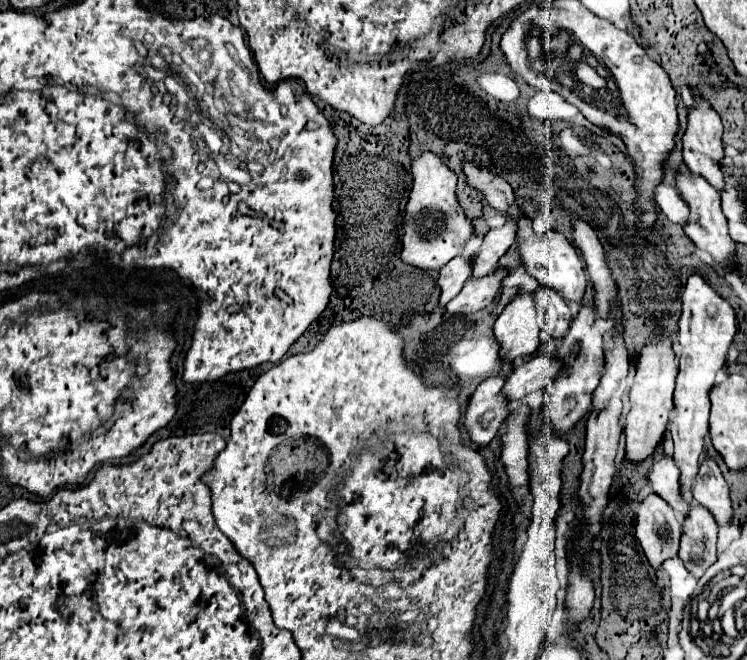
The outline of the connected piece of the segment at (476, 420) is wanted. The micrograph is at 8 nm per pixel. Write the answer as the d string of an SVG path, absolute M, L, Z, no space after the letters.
M487 378L469 398L463 426L469 428L469 440L475 446L489 444L509 416L509 406L501 396L501 388L503 378Z

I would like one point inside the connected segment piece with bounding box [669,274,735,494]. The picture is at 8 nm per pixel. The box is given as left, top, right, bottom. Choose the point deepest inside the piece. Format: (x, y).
(707, 325)

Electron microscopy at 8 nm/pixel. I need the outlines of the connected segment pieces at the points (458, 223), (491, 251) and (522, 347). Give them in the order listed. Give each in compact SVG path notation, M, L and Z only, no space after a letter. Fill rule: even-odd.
M423 152L415 160L411 160L413 174L413 186L409 192L409 202L405 208L405 226L403 226L403 252L401 260L409 266L421 268L421 270L439 270L455 256L461 256L467 240L473 234L473 224L465 216L463 208L459 206L459 200L455 196L455 184L457 174L441 162L441 158L433 152ZM431 214L439 214L443 218L443 224L437 232L425 232L425 222Z
M507 220L503 228L495 228L485 234L481 248L471 260L471 266L473 266L471 278L483 278L497 268L499 258L515 242L515 230L517 230L517 224L513 220Z
M521 292L517 300L507 304L493 326L495 340L501 346L501 360L531 356L539 346L539 326L533 294Z

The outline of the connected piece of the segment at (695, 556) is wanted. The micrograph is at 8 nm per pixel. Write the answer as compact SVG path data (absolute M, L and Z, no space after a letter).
M705 506L691 508L687 518L683 520L679 556L685 562L685 568L697 578L701 578L703 572L717 560L715 544L717 522L713 514Z

